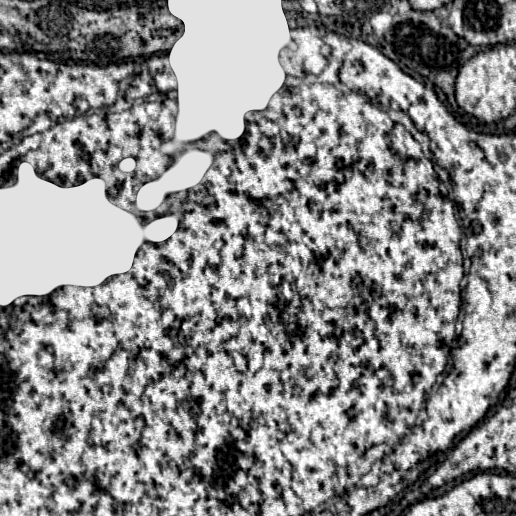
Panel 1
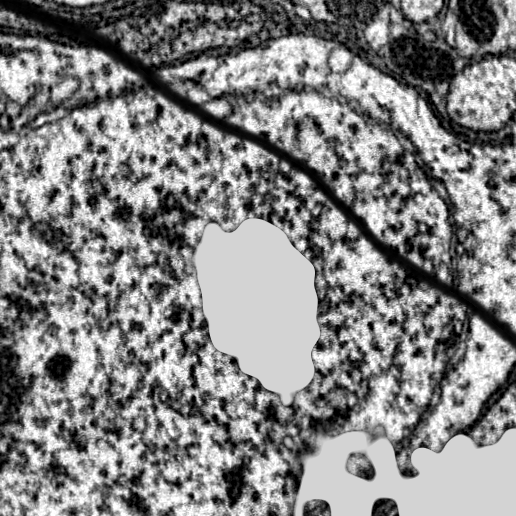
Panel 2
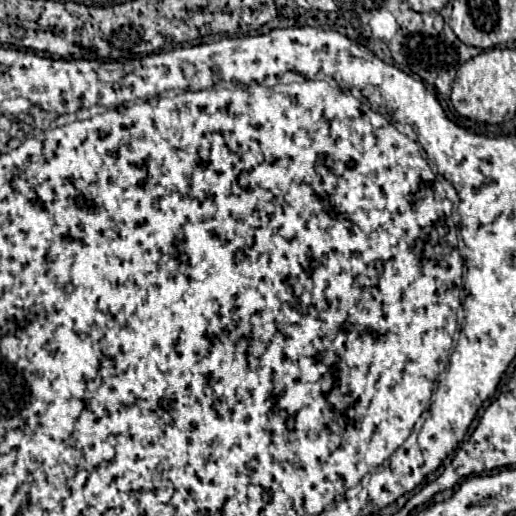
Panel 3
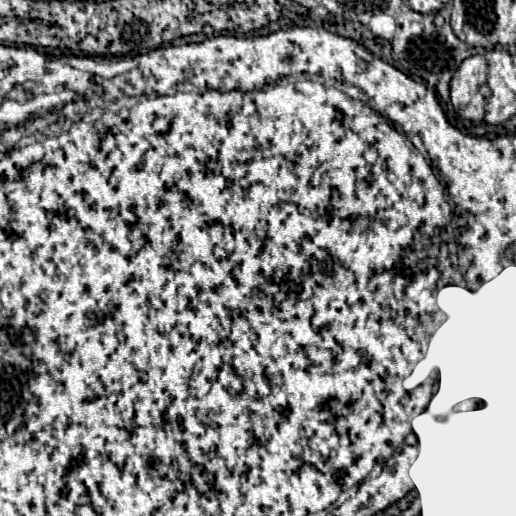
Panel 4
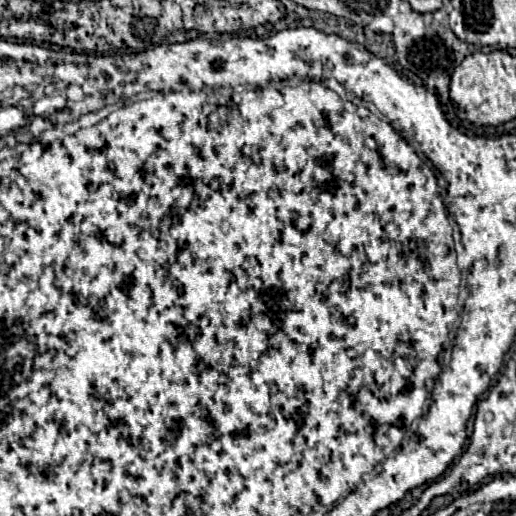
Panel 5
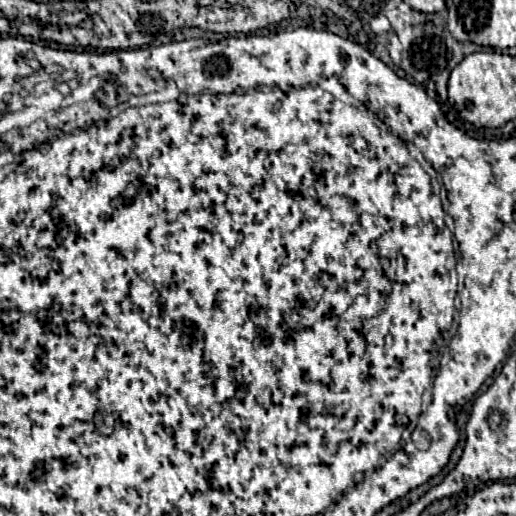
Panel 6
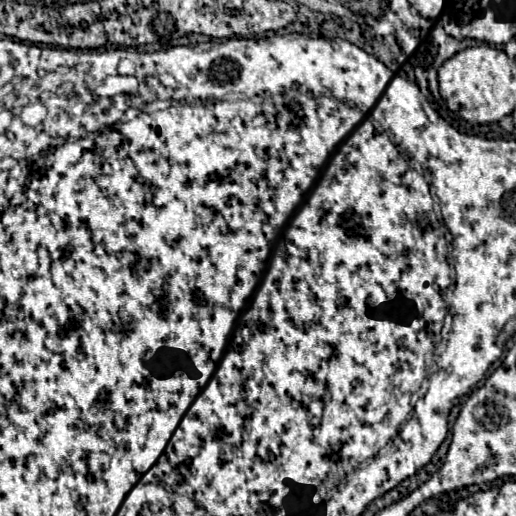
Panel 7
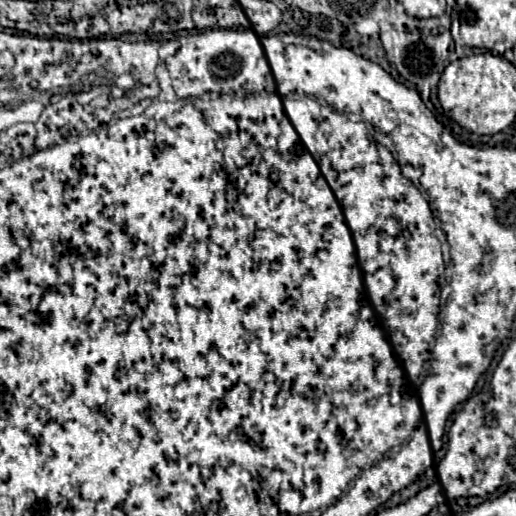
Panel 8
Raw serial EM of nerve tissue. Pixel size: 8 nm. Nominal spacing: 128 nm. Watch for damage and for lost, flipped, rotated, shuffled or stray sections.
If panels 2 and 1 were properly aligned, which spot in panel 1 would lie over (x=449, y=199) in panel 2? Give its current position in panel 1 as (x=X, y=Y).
(x=455, y=190)

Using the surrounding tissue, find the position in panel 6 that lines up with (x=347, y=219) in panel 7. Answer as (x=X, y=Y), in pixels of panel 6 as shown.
(x=359, y=227)

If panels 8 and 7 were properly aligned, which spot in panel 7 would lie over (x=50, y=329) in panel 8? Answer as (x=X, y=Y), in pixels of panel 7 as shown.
(x=52, y=335)

